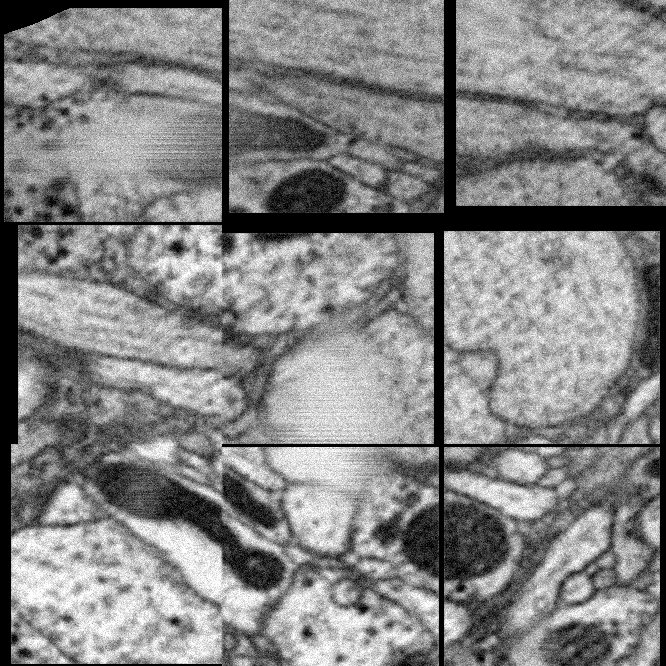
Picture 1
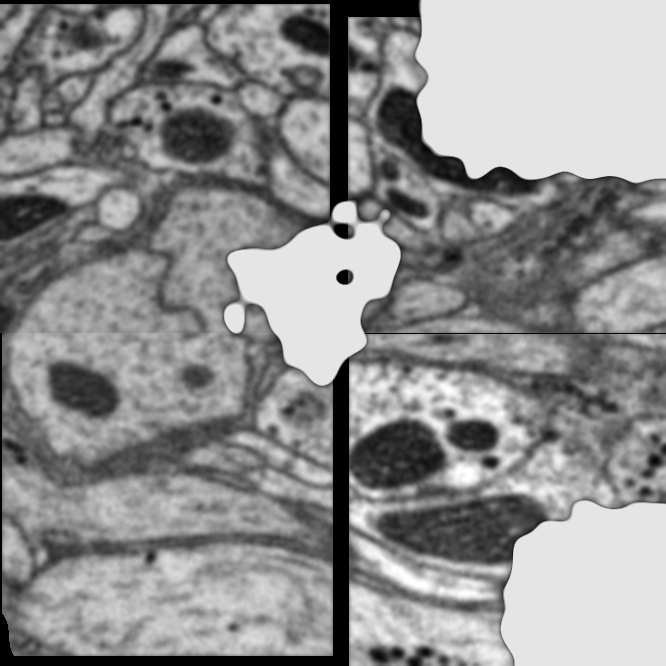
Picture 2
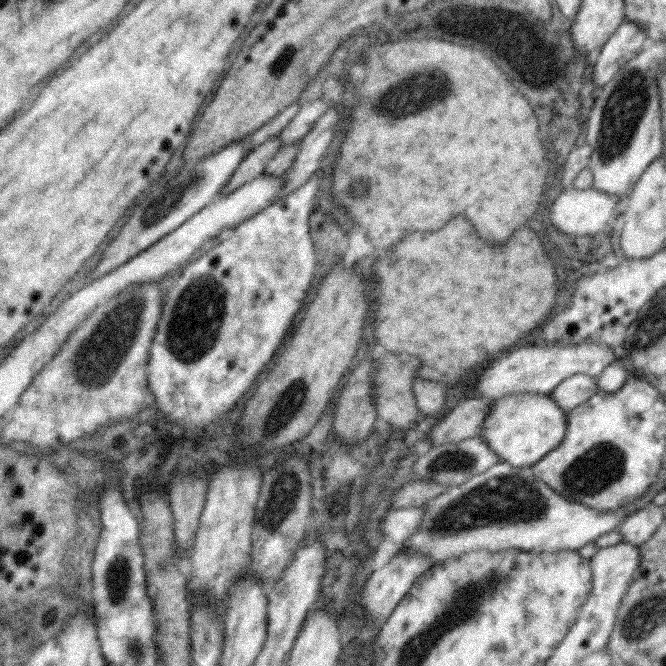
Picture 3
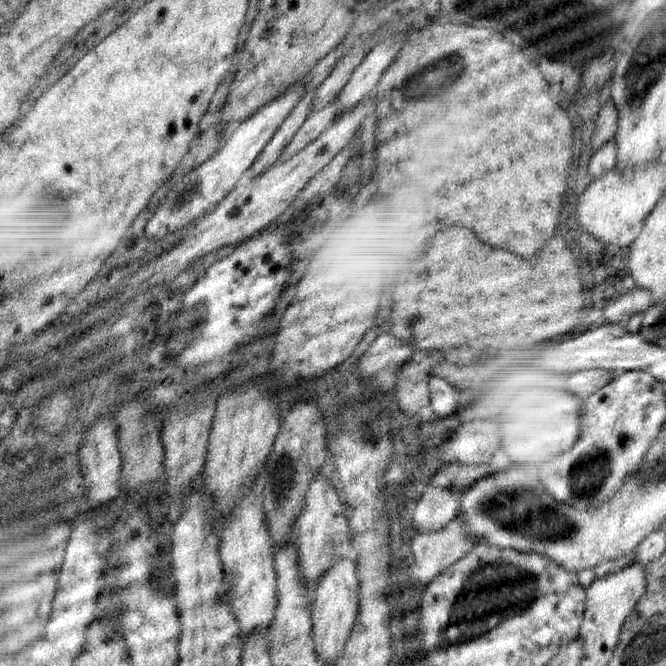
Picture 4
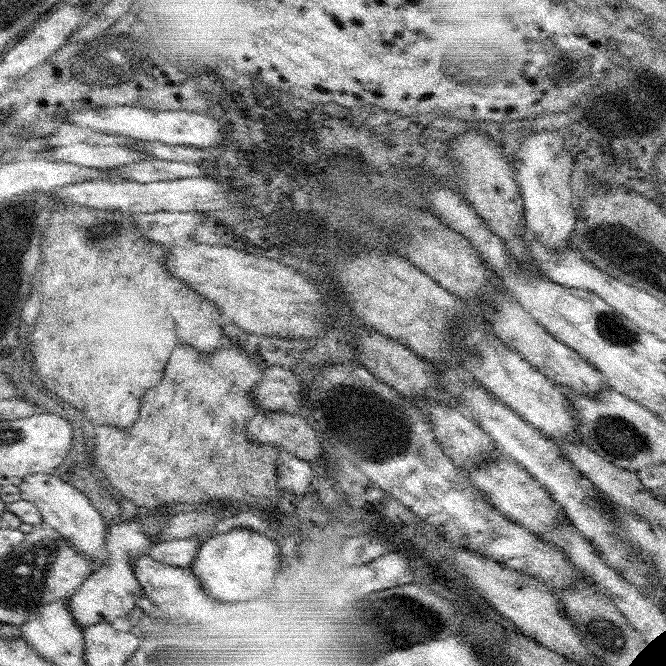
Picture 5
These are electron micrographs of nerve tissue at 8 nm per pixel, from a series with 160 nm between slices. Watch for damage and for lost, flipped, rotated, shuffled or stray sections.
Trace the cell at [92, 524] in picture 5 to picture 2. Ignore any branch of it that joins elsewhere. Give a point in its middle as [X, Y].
[15, 156]

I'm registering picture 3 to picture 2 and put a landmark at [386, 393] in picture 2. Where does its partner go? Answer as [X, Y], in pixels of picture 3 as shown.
[256, 341]

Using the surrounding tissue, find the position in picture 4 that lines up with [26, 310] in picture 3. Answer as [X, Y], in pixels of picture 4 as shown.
[39, 316]

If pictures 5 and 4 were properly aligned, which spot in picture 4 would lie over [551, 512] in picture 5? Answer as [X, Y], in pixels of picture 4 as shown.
[323, 605]

